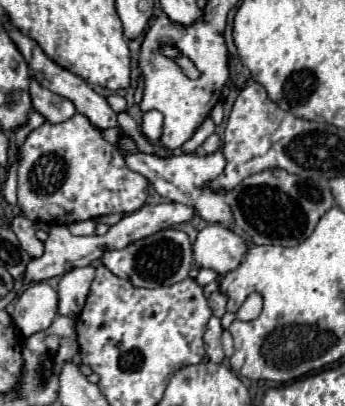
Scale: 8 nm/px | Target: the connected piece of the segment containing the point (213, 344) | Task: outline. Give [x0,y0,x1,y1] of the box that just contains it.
[205,316,225,364]

